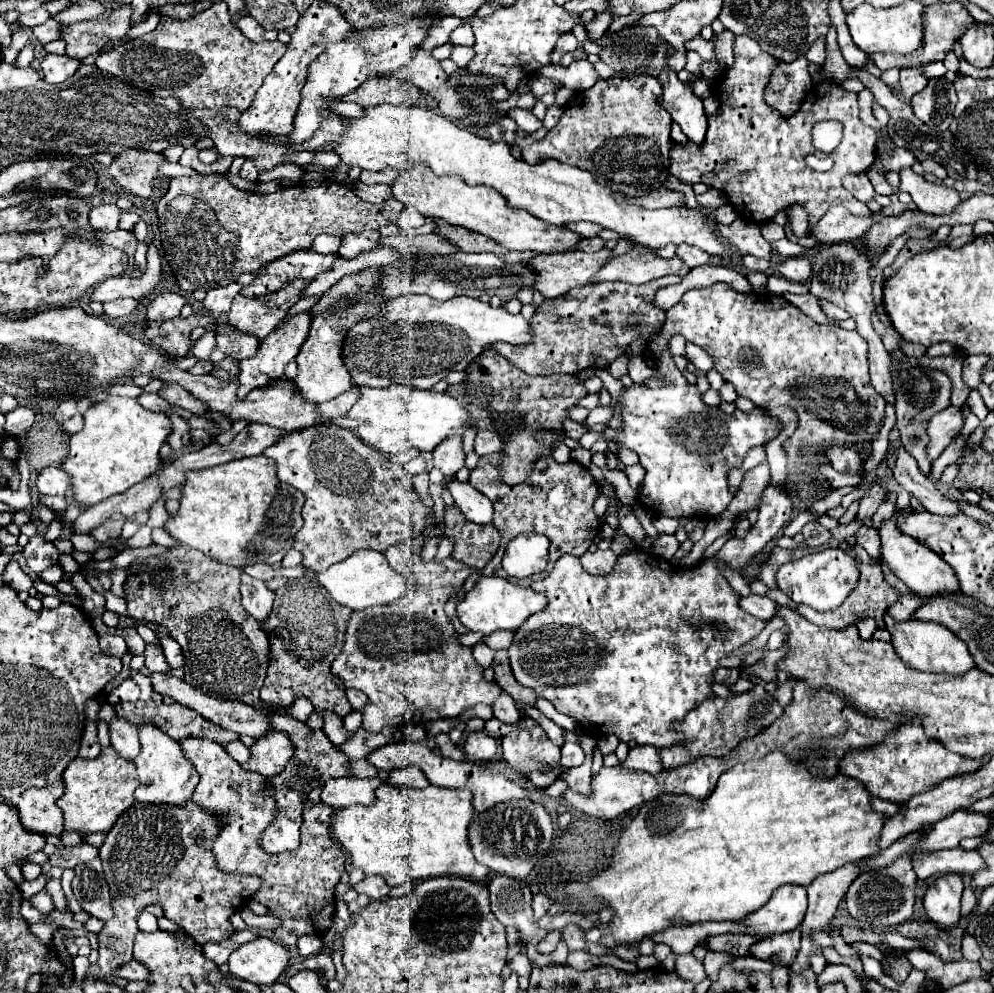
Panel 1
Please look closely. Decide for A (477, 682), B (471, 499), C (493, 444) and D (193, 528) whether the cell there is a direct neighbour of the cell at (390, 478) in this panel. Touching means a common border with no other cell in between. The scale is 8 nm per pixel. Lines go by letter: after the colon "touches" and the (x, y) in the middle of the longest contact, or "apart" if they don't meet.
A: touches (400, 542)
B: apart
C: apart
D: touches (292, 487)

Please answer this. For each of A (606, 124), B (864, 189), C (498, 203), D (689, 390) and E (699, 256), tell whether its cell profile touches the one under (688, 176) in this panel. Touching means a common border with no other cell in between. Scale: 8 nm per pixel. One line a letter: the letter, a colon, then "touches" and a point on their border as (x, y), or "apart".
A: touches (670, 158)
B: touches (849, 191)
C: apart
D: apart
E: apart

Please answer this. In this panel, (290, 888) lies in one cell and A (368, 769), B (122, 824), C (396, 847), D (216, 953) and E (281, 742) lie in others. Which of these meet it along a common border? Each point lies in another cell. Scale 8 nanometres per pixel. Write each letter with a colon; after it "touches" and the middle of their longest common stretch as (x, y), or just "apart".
A: apart
B: touches (214, 854)
C: touches (335, 837)
D: apart
E: touches (255, 772)

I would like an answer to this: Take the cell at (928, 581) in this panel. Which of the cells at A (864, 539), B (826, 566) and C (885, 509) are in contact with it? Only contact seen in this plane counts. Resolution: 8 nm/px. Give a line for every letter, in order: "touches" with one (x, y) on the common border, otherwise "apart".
A: touches (880, 544)
B: apart
C: touches (884, 519)

